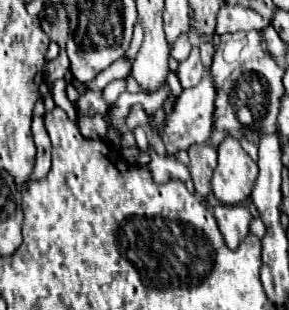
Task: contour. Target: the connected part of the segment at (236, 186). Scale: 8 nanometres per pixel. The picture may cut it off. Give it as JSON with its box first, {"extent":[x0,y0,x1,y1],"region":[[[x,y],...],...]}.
{"extent":[212,135,258,203],"region":[[[226,135],[218,145],[218,167],[212,177],[212,193],[220,203],[244,203],[258,177],[256,161],[240,147],[238,139]]]}

